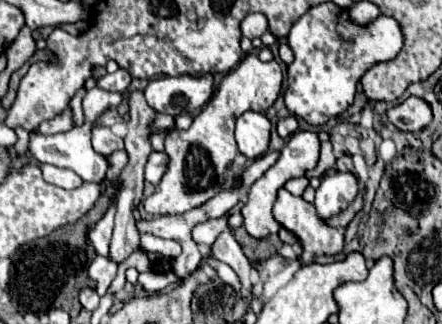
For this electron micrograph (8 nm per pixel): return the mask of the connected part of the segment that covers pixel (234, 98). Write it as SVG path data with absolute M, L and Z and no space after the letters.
M247 54L235 70L231 70L219 84L217 94L207 106L195 116L189 130L173 130L165 136L165 154L169 156L169 168L157 186L155 194L145 198L143 206L153 216L173 216L185 214L187 210L203 206L221 192L221 182L225 182L227 166L233 164L237 146L233 140L235 118L239 114L253 110L265 114L281 94L283 74L275 60L261 62L257 54Z

